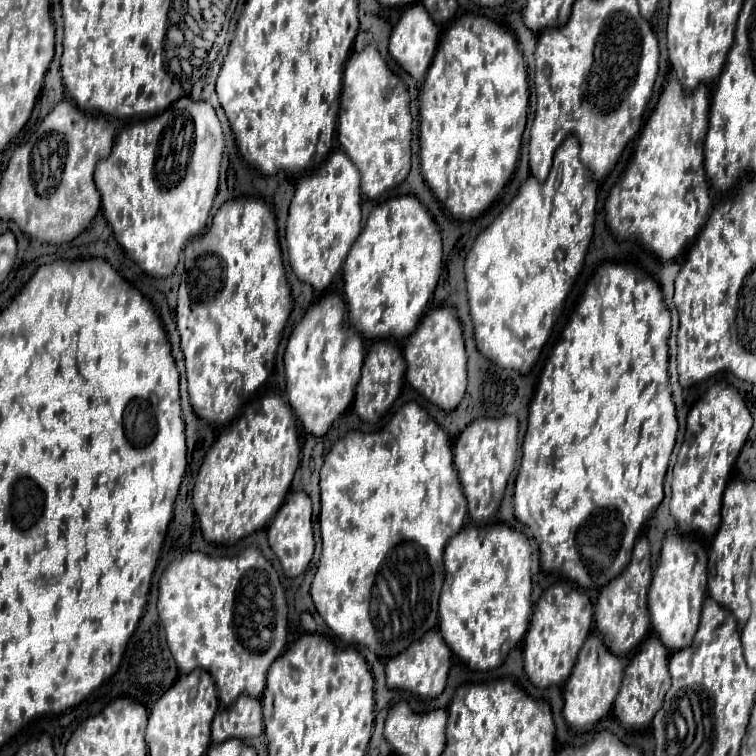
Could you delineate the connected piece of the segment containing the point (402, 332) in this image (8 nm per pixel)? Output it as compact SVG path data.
M414 195L376 205L344 263L348 321L364 337L404 339L422 319L442 267L442 239L432 215Z

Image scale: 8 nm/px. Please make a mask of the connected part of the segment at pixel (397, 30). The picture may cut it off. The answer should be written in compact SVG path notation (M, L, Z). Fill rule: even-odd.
M414 3L410 5L390 35L390 55L418 83L424 81L428 65L436 53L440 29L428 17L428 11Z

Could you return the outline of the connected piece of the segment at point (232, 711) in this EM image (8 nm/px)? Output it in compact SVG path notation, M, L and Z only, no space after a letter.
M246 693L240 695L230 707L222 707L214 721L212 721L212 741L222 743L226 739L248 739L248 737L258 737L262 733L262 703L258 697L248 697Z

